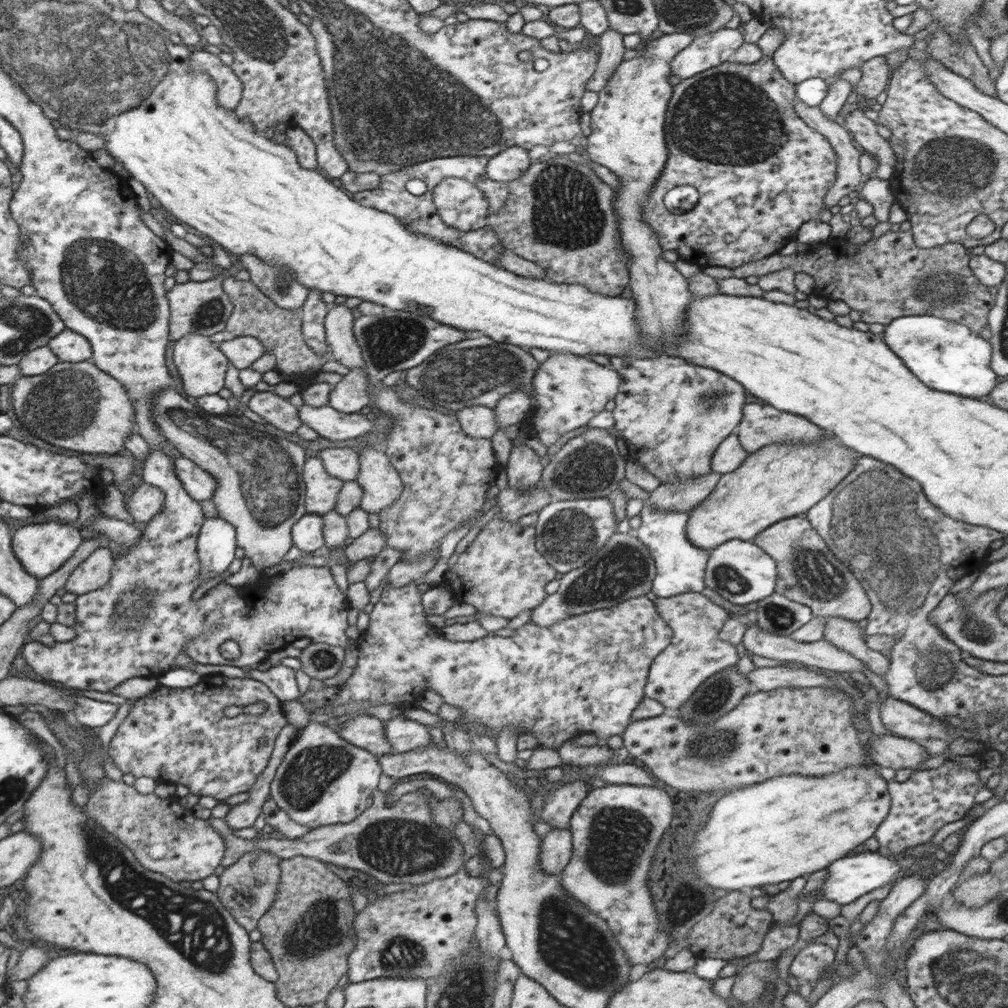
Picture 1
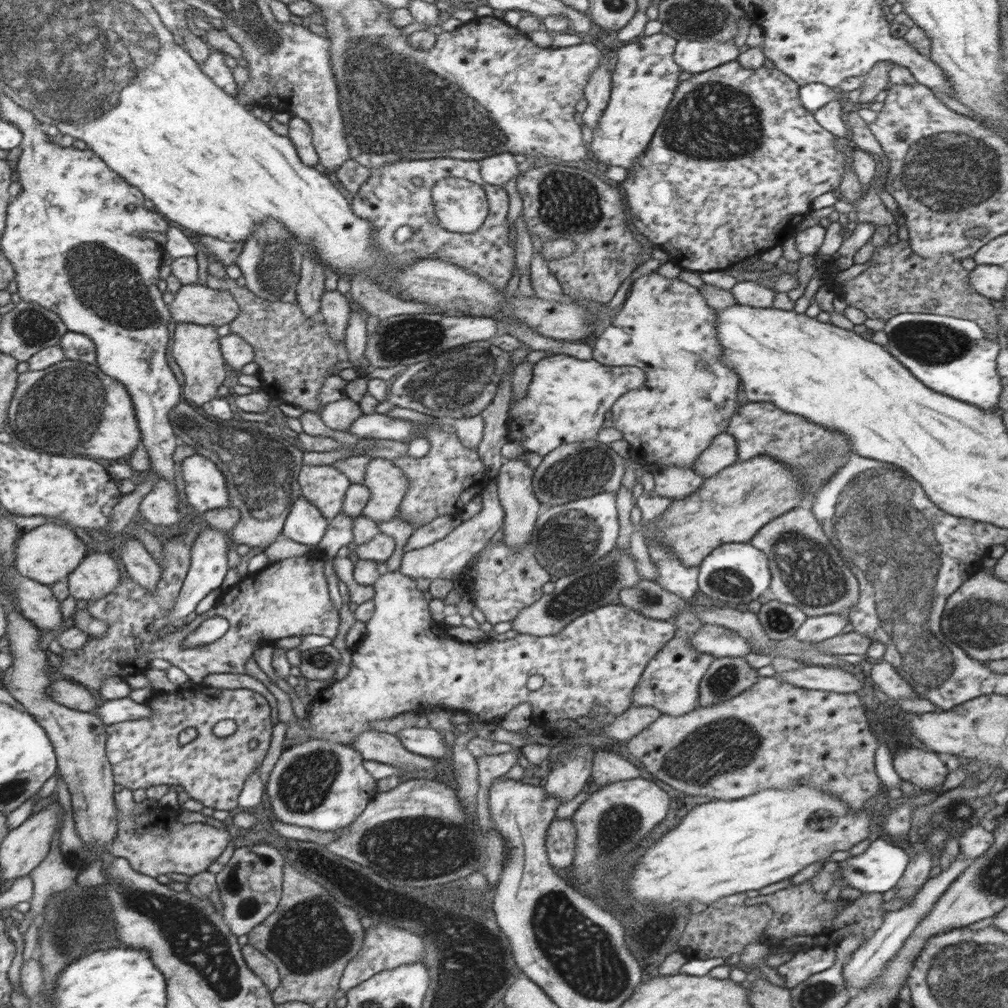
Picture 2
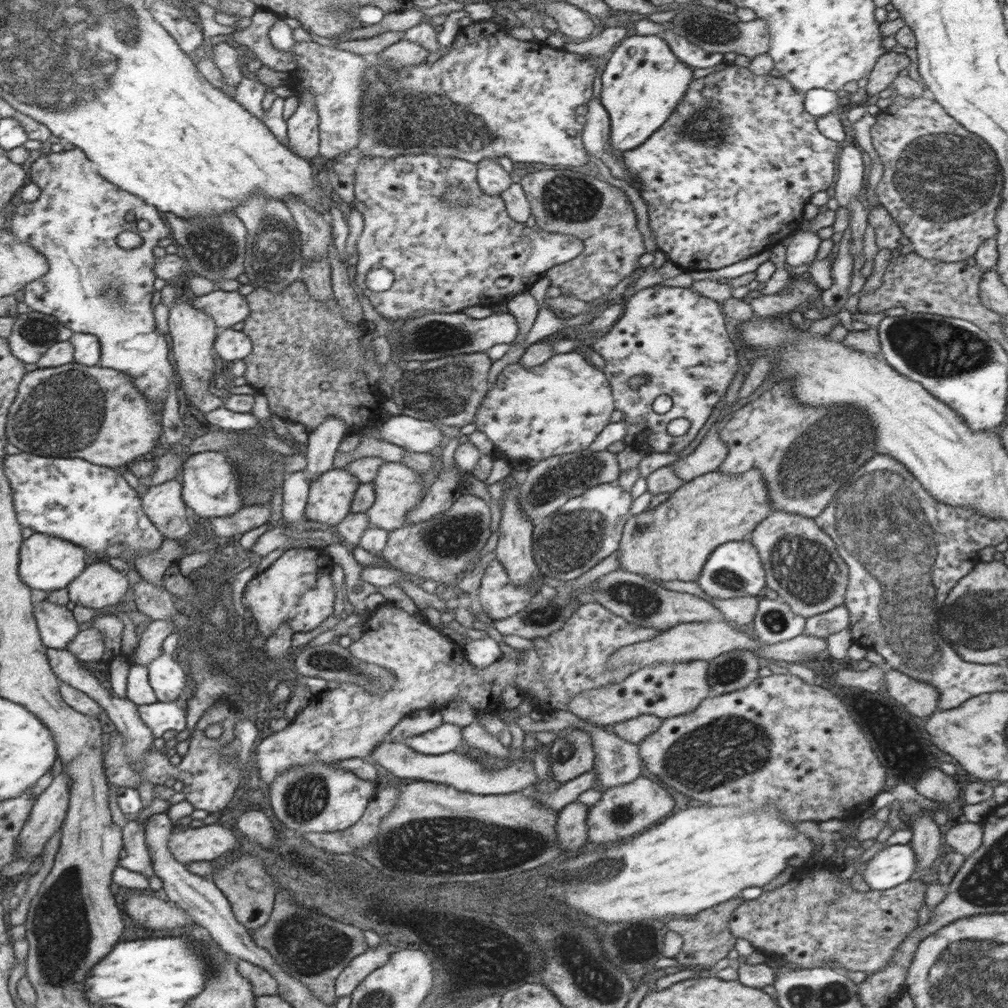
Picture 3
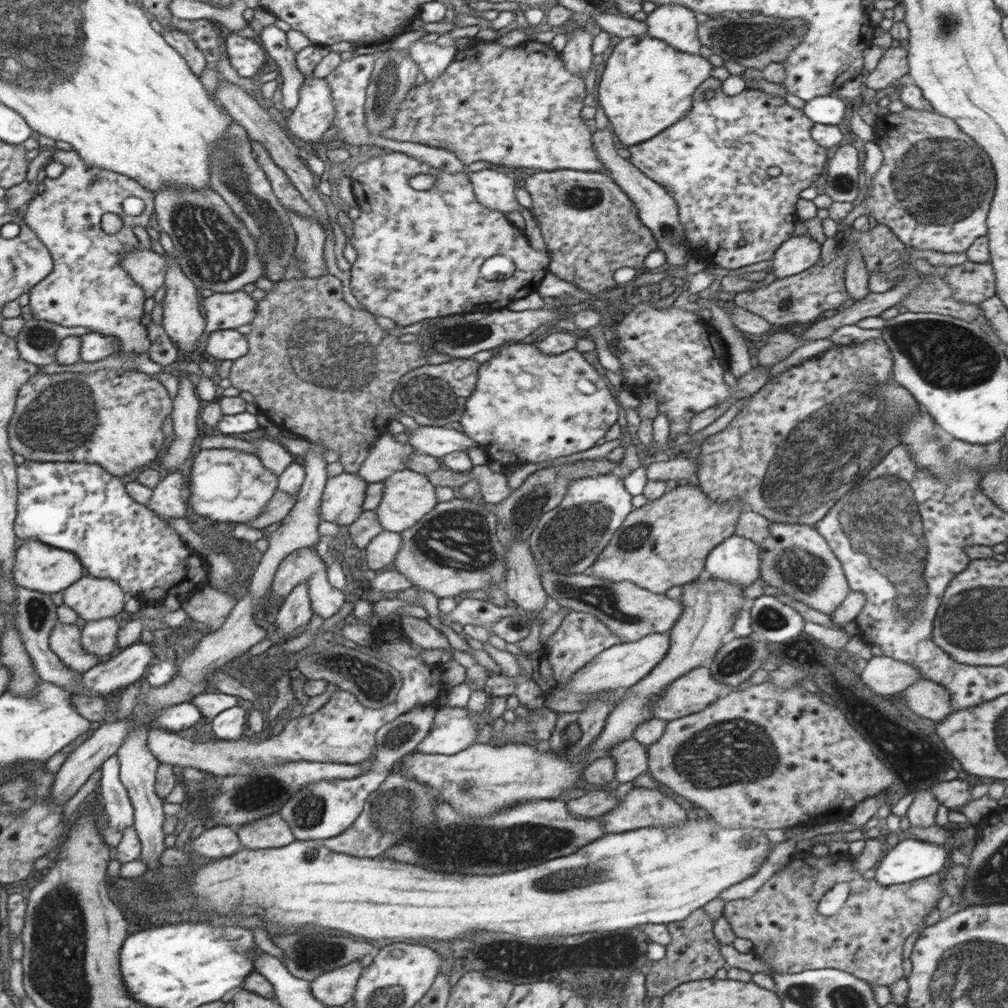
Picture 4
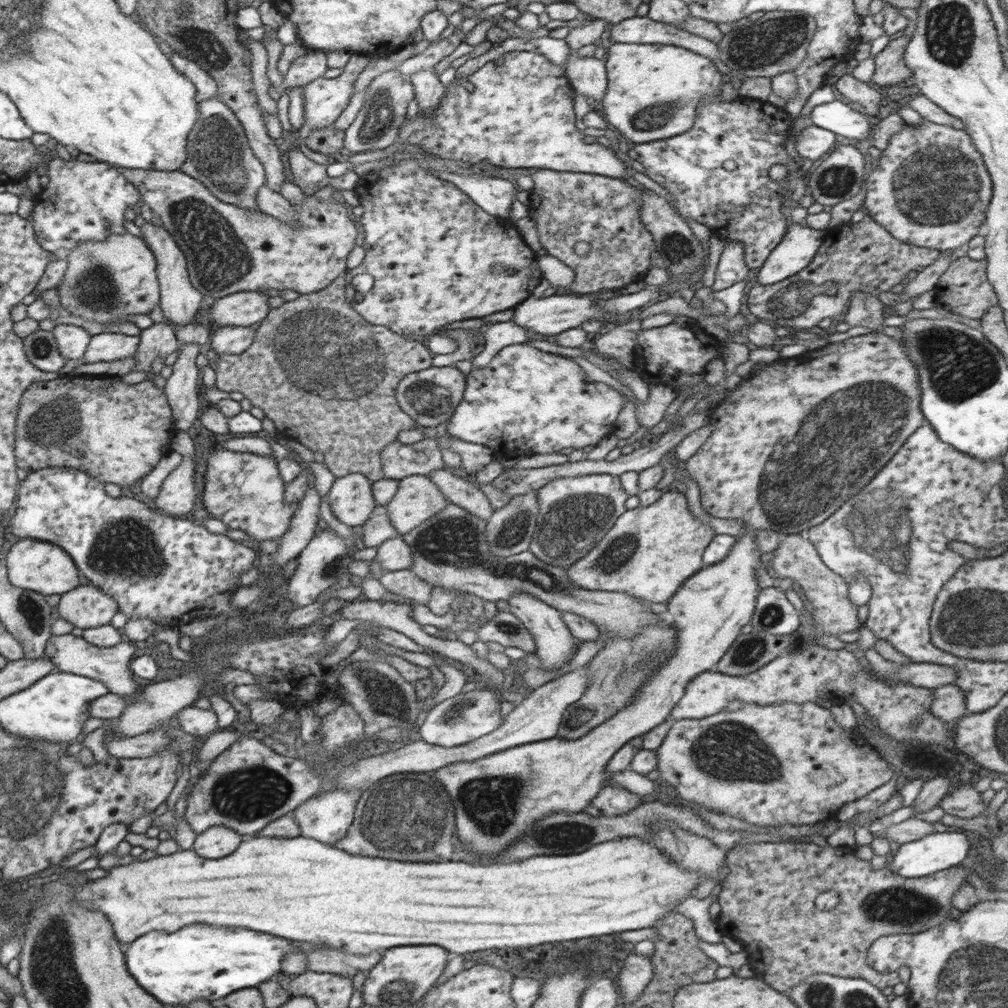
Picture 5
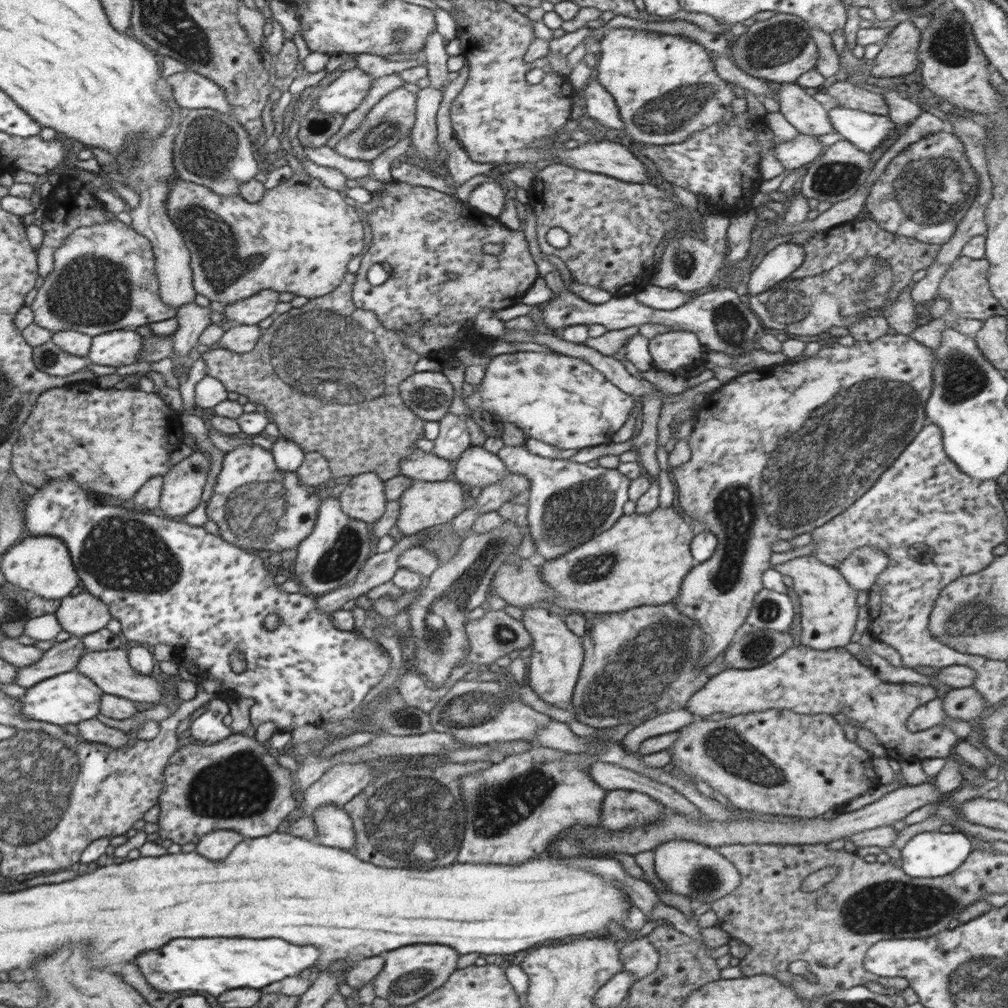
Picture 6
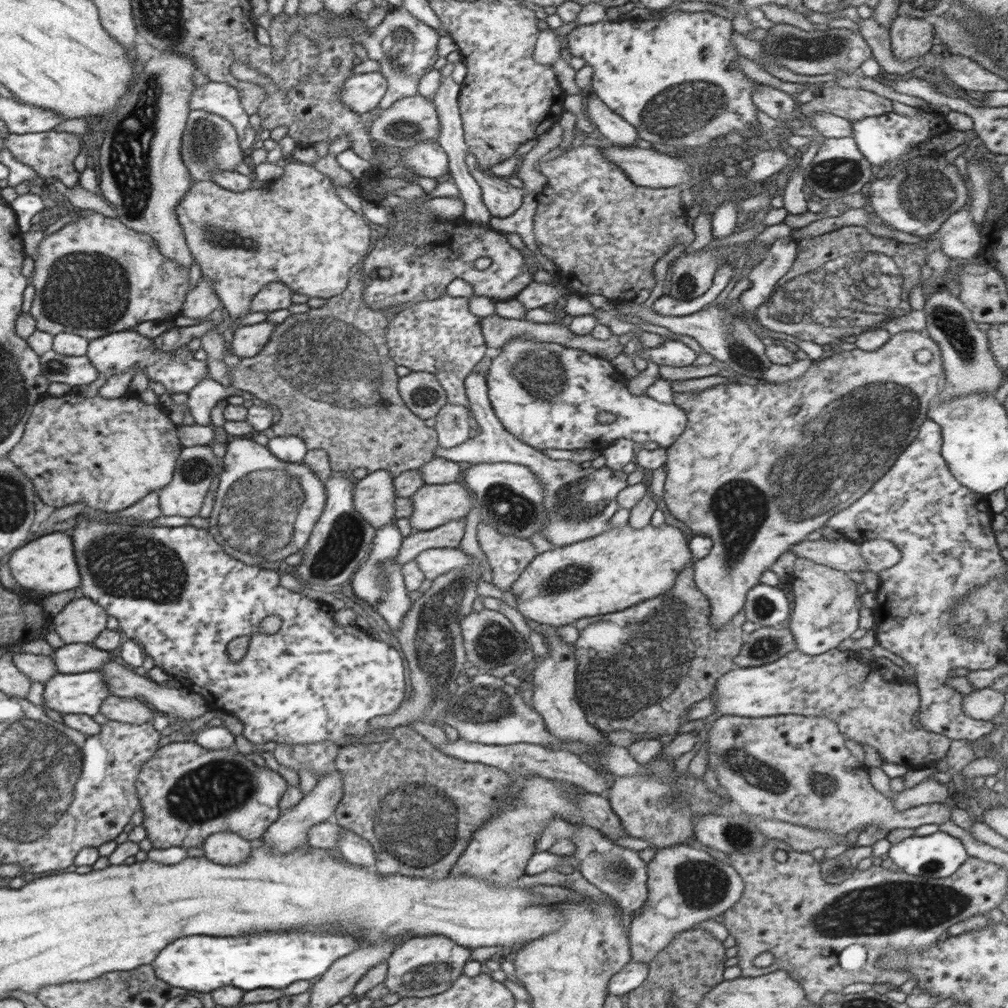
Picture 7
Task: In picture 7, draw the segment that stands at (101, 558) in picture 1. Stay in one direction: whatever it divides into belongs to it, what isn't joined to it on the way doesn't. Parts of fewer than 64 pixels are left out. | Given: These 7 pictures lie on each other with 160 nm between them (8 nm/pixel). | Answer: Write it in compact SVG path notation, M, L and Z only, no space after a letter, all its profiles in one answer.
M78 596L53 616L57 635L65 644L92 644L106 630L105 607L91 598Z

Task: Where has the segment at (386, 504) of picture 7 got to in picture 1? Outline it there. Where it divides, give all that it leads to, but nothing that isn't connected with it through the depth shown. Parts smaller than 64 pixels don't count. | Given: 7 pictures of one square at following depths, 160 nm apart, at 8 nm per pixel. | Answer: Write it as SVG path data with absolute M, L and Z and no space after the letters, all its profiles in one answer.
M319 457L307 458L300 481L304 496L302 501L308 513L324 517L328 511L335 510L344 482L324 469Z

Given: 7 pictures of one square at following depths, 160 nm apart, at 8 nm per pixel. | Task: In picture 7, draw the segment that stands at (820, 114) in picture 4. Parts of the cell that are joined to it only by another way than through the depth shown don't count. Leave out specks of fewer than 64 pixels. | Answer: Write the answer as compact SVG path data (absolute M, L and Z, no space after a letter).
M925 108L919 109L918 114L914 116L897 114L892 111L882 116L860 118L852 121L852 124L853 137L858 150L861 150L861 153L870 164L881 167L908 154L913 146L926 144L934 136L941 135L951 129L944 115L929 112Z

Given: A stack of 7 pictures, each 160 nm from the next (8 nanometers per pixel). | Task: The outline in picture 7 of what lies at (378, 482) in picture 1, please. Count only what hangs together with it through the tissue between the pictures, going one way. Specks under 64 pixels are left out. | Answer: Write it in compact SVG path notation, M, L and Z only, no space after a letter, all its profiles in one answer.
M461 481L425 484L412 496L413 512L408 520L412 529L428 531L448 522L465 519L475 499Z

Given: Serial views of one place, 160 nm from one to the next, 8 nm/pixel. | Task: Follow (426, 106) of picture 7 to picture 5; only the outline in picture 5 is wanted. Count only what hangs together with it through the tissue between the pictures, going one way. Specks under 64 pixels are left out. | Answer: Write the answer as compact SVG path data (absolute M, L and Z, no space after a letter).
M388 71L374 78L368 86L363 107L360 109L353 123L350 124L349 128L345 131L343 150L347 148L352 153L359 153L380 150L390 146L398 139L400 127L402 123L407 120L406 108L408 108L408 104L410 104L410 100L412 100L414 96L413 84L410 78L402 75L398 71Z

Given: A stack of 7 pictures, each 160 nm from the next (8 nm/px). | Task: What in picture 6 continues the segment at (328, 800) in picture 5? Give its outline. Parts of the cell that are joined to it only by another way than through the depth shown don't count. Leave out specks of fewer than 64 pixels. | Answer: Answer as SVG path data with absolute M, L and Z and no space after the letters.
M333 804L319 806L312 818L317 828L316 842L350 853L356 852L357 834L350 815L342 807Z

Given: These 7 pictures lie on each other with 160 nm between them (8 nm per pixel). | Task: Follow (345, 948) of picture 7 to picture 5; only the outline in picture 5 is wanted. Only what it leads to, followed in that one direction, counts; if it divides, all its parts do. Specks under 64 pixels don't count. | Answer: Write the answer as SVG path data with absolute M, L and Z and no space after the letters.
M186 926L178 932L164 934L164 932L150 932L142 936L134 946L126 952L126 962L130 962L130 970L134 970L134 978L154 994L167 1006L188 1005L196 999L205 999L208 1002L223 1000L228 994L264 984L281 972L282 959L291 952L305 952L305 946L294 941L272 936L244 928L210 928L210 926Z

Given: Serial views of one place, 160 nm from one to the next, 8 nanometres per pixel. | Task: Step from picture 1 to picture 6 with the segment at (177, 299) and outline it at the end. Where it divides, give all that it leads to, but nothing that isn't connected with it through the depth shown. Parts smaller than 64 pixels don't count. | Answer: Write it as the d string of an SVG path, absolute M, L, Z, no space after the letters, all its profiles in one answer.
M264 289L250 298L226 304L224 317L233 324L256 325L275 312L278 294L277 290Z

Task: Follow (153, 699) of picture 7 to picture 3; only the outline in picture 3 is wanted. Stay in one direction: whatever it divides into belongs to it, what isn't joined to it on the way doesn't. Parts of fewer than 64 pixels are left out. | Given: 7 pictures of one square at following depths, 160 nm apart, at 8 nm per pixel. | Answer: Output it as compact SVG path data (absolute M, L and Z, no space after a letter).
M48 600L34 604L41 638L48 648L67 650L68 645L79 633L78 623L72 615L72 611L66 606L54 604Z

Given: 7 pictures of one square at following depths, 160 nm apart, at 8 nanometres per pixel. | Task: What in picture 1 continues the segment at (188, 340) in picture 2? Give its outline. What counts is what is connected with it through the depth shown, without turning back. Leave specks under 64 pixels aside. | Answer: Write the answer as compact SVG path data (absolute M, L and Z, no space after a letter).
M187 334L174 343L172 354L181 378L182 388L188 397L197 400L202 396L218 394L220 388L224 388L224 376L228 370L227 355L222 354L218 346L210 342L209 336Z

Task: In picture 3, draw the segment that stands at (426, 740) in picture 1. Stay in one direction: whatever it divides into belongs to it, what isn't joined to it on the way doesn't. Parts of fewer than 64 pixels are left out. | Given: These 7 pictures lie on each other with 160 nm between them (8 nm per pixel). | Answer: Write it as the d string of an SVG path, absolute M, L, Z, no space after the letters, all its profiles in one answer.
M442 723L438 728L406 738L404 744L417 753L427 755L446 754L456 750L462 742L461 727L452 723Z

